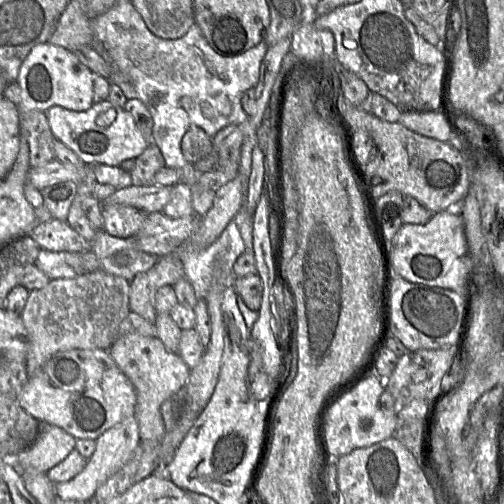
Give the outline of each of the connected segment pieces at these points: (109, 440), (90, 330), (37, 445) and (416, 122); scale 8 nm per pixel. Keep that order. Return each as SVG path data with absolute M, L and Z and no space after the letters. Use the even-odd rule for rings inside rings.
M135 416L108 429L96 439L95 451L84 469L69 481L55 484L56 496L62 500L92 501L97 489L128 462L140 441Z
M99 268L69 279L54 279L40 289L29 291L20 313L29 336L26 359L28 379L58 352L80 349L107 350L118 337L121 322L130 313L126 279Z
M40 423L36 439L27 448L17 453L13 457L13 461L19 468L20 472L46 473L69 455L69 453L75 448L75 442L76 439L62 428L48 423Z
M440 108L437 111L405 111L399 123L420 135L449 142L452 119Z

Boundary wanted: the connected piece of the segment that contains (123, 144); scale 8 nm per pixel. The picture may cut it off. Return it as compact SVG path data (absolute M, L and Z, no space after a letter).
M108 99L93 104L84 112L53 106L45 113L56 140L71 149L88 166L119 166L125 160L136 159L151 143L137 128L131 114Z

